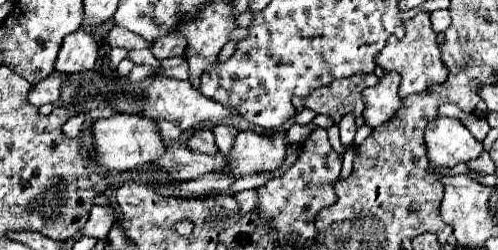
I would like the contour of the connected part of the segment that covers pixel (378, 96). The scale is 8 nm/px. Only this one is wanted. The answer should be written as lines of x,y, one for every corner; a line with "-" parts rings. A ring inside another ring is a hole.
395,71
385,73
377,81
377,85
365,87
363,117
369,127
379,127
381,123
385,123
395,115
395,111
401,105
401,97
397,95
397,89
399,89
399,75

